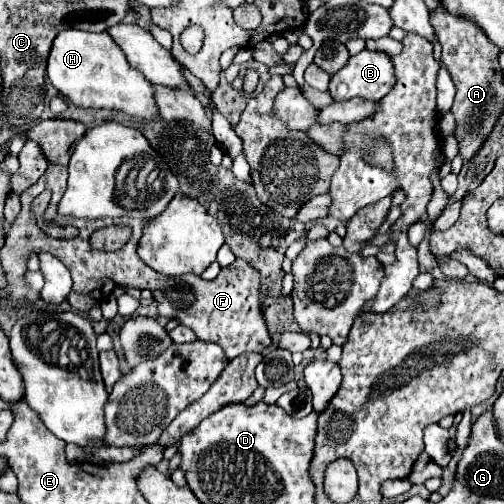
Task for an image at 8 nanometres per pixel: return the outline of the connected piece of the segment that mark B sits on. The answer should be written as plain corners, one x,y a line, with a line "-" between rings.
362,49
358,55
350,57
346,67
342,67
338,73
332,75
328,93
332,95
334,101
346,101
346,99
352,99
352,97
362,97
362,99
378,101
378,99
382,99
384,95
390,93
394,83
396,83
396,77
394,77
390,55
384,53
384,51

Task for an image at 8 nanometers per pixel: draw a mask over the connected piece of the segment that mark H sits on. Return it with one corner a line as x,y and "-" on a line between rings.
80,29
60,31
54,39
46,73
50,83
76,107
122,111
144,121
160,119
152,83
138,69
128,65
124,51
108,33
90,33

